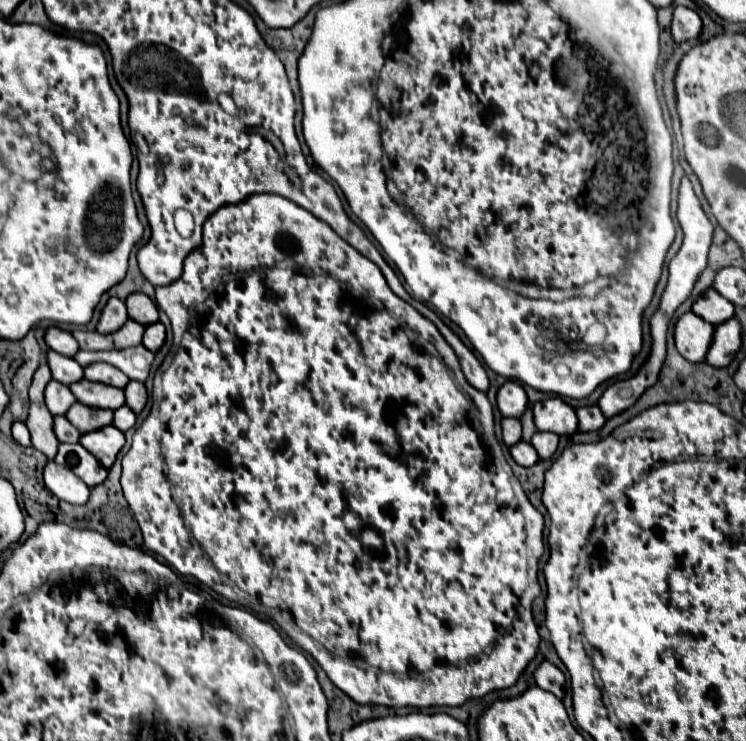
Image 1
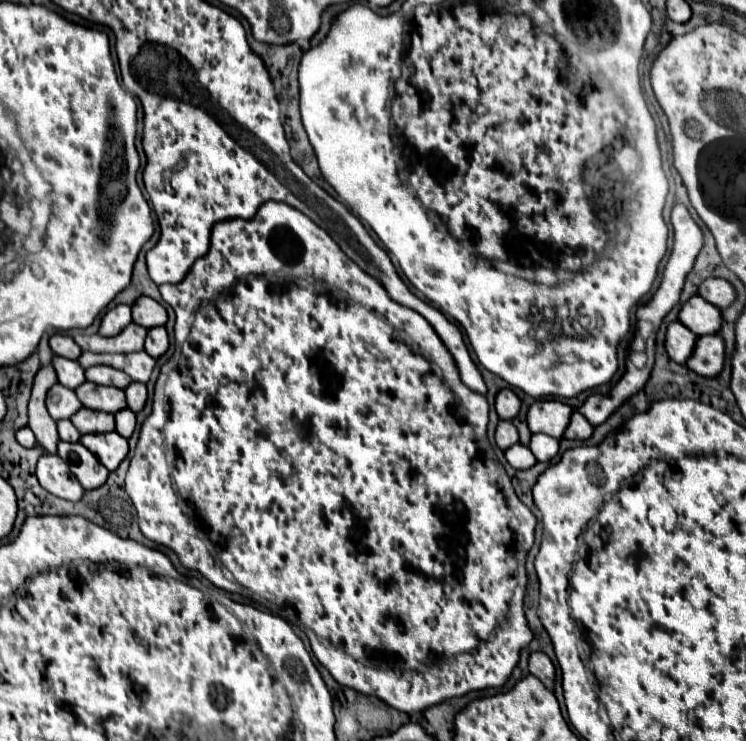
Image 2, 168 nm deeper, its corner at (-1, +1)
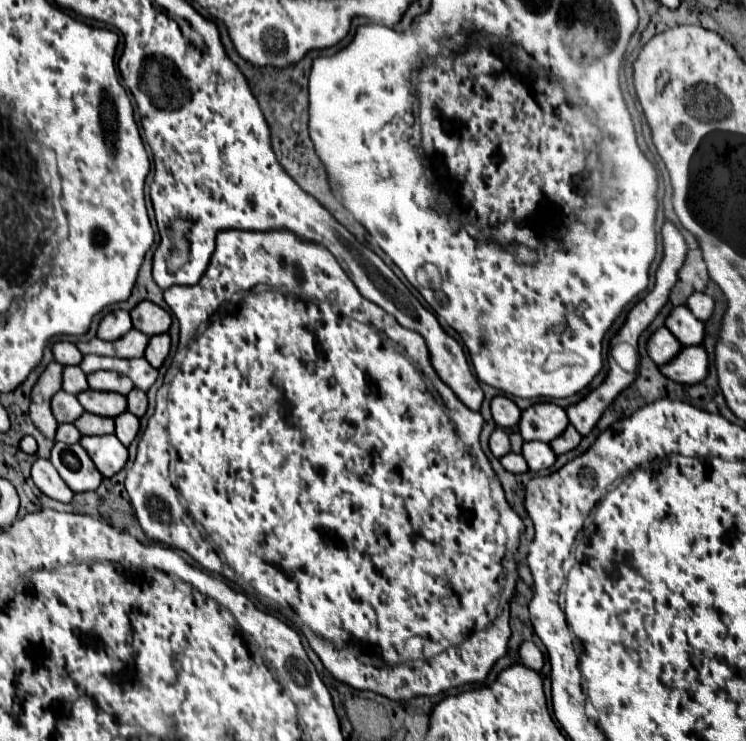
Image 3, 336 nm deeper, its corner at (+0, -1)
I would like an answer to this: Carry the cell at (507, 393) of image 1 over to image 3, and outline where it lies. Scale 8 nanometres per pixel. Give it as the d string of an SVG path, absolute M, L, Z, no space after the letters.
M495 397L491 401L491 413L493 413L493 421L501 429L515 427L519 423L519 417L521 417L519 407L507 397Z

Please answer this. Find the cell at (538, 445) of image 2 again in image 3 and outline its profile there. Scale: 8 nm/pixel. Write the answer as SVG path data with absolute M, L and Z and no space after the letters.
M529 441L523 443L523 457L529 465L531 471L541 471L541 469L549 469L555 463L555 453L549 445L541 443L541 441Z

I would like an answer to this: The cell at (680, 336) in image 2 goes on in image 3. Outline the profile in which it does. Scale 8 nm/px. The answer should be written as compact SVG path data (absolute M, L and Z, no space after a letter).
M667 327L657 329L647 341L647 353L657 365L669 363L669 359L673 359L677 351L681 351L681 345L677 343L677 339L673 339L673 333Z

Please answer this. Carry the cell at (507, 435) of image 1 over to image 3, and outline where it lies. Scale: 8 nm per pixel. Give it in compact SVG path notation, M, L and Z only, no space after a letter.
M495 429L495 431L491 433L491 437L489 437L489 449L491 449L491 453L493 453L497 459L503 457L503 455L507 455L507 453L511 451L509 437L507 437L507 433L505 433L503 429Z

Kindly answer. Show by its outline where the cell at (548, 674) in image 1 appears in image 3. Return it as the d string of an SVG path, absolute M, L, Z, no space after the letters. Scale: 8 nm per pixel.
M525 641L519 647L519 657L523 661L523 665L527 665L533 671L541 671L543 667L543 653L537 649L537 645L533 641Z

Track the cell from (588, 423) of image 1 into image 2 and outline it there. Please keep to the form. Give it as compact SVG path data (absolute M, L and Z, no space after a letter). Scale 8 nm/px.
M574 411L572 413L572 421L570 421L564 437L566 439L582 439L584 441L584 439L588 439L592 435L592 431L594 431L594 427L590 425L590 421L582 413Z

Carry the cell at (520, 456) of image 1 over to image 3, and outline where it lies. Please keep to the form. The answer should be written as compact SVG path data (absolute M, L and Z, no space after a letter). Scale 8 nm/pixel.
M507 453L499 461L511 473L525 473L529 469L527 463L525 463L525 459L523 459L523 455L517 455L517 453Z

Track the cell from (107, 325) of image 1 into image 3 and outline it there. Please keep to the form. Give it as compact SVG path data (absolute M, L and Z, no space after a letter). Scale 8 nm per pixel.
M117 309L117 311L111 311L107 313L101 323L99 323L99 329L97 329L97 337L99 339L105 339L105 341L115 341L119 339L121 335L129 333L131 331L131 317L127 311L123 309Z

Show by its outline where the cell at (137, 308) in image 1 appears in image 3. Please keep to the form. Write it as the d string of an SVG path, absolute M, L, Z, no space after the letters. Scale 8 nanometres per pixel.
M141 301L133 311L131 311L131 319L133 319L133 327L145 335L161 335L169 331L171 319L169 313L161 307L157 307L155 303L149 301Z

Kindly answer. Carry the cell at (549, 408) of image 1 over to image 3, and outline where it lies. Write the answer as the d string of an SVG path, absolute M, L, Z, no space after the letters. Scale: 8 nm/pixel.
M537 403L523 411L519 421L519 433L525 441L549 443L559 437L569 425L565 409L555 403Z

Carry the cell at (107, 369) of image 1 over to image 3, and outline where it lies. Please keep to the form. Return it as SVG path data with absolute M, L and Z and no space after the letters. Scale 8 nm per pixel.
M95 371L87 375L87 381L89 385L93 385L91 389L95 391L115 391L115 393L127 395L133 389L133 381L115 371Z

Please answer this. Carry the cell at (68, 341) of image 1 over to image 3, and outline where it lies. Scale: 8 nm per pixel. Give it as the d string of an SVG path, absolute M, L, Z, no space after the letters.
M59 341L53 345L53 355L55 355L55 361L61 363L61 365L79 365L83 355L81 351L69 343L69 341Z

